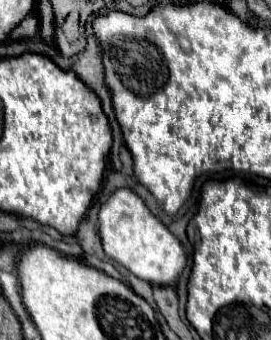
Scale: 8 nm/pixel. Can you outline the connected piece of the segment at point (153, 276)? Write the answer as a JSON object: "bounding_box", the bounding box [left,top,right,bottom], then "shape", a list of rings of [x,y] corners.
{"bounding_box":[99,188,187,284],"shape":[[[129,188],[115,190],[101,206],[99,234],[103,240],[103,250],[111,260],[123,264],[131,274],[151,284],[173,284],[187,264],[179,238],[171,234],[167,226],[155,214],[151,214],[145,202]]]}

